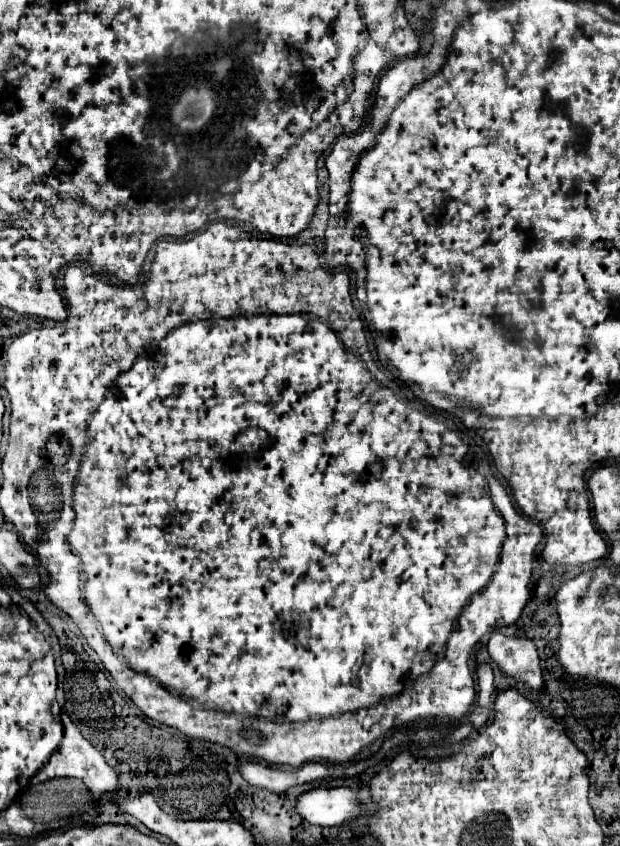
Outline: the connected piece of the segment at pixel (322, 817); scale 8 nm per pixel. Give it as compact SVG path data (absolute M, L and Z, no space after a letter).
M318 786L304 792L294 808L304 820L318 826L336 826L358 814L358 796L354 790L338 786Z

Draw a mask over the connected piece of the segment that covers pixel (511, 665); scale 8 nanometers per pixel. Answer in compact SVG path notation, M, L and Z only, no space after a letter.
M494 632L488 640L488 652L506 676L524 682L532 690L542 688L542 670L532 640Z

